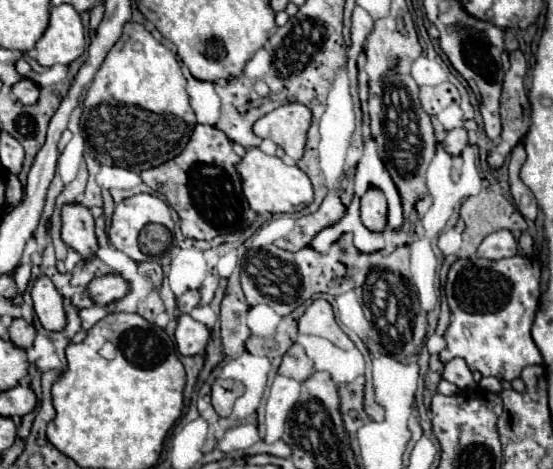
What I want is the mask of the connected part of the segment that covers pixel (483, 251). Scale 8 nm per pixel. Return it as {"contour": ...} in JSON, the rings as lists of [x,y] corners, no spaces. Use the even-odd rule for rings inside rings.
{"contour":[[[497,230],[481,242],[481,246],[477,248],[477,256],[487,260],[501,260],[501,258],[515,256],[517,250],[519,250],[519,244],[513,238],[513,234],[507,230]]]}

